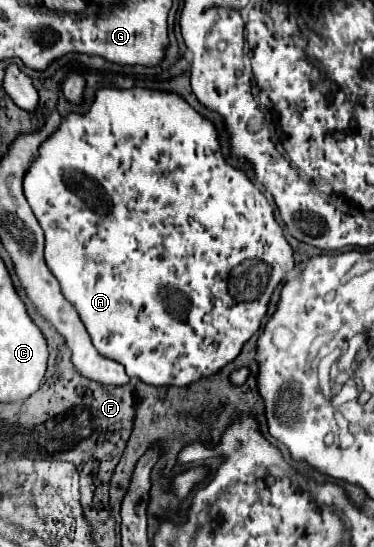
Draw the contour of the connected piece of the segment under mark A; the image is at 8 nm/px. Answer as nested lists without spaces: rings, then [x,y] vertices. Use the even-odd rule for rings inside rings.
[[[134,87],[128,91],[100,89],[96,93],[94,103],[84,115],[70,113],[62,121],[58,131],[48,141],[42,143],[38,151],[38,159],[30,165],[28,173],[24,175],[24,193],[36,219],[40,221],[46,233],[46,263],[50,271],[56,275],[56,279],[60,281],[60,287],[66,299],[72,301],[72,305],[76,305],[82,321],[86,321],[86,329],[92,337],[94,347],[98,349],[100,355],[120,361],[126,367],[130,377],[136,377],[148,385],[186,387],[198,381],[200,377],[216,373],[226,363],[230,363],[240,353],[242,345],[260,329],[260,323],[268,309],[268,301],[274,287],[286,277],[288,271],[294,269],[294,257],[292,257],[290,245],[284,245],[284,249],[248,247],[248,237],[284,237],[284,231],[278,227],[270,203],[254,187],[254,183],[246,177],[246,173],[228,165],[222,159],[214,125],[206,117],[196,113],[180,95],[174,95],[174,93],[162,93],[162,91],[140,89],[140,87]],[[236,267],[242,267],[242,273],[232,273]],[[252,267],[258,271],[252,273],[250,271]]]

